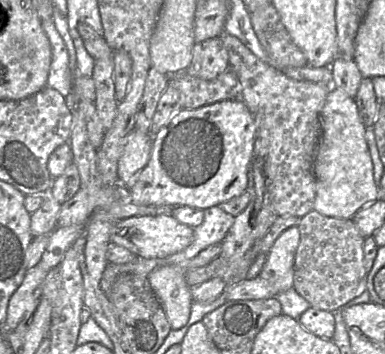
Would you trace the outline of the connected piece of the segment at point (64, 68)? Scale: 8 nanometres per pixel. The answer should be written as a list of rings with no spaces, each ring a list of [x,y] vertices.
[[[53,18],[41,20],[52,49],[52,60],[47,85],[66,98],[72,90],[74,72],[72,72],[66,45],[59,34]]]

